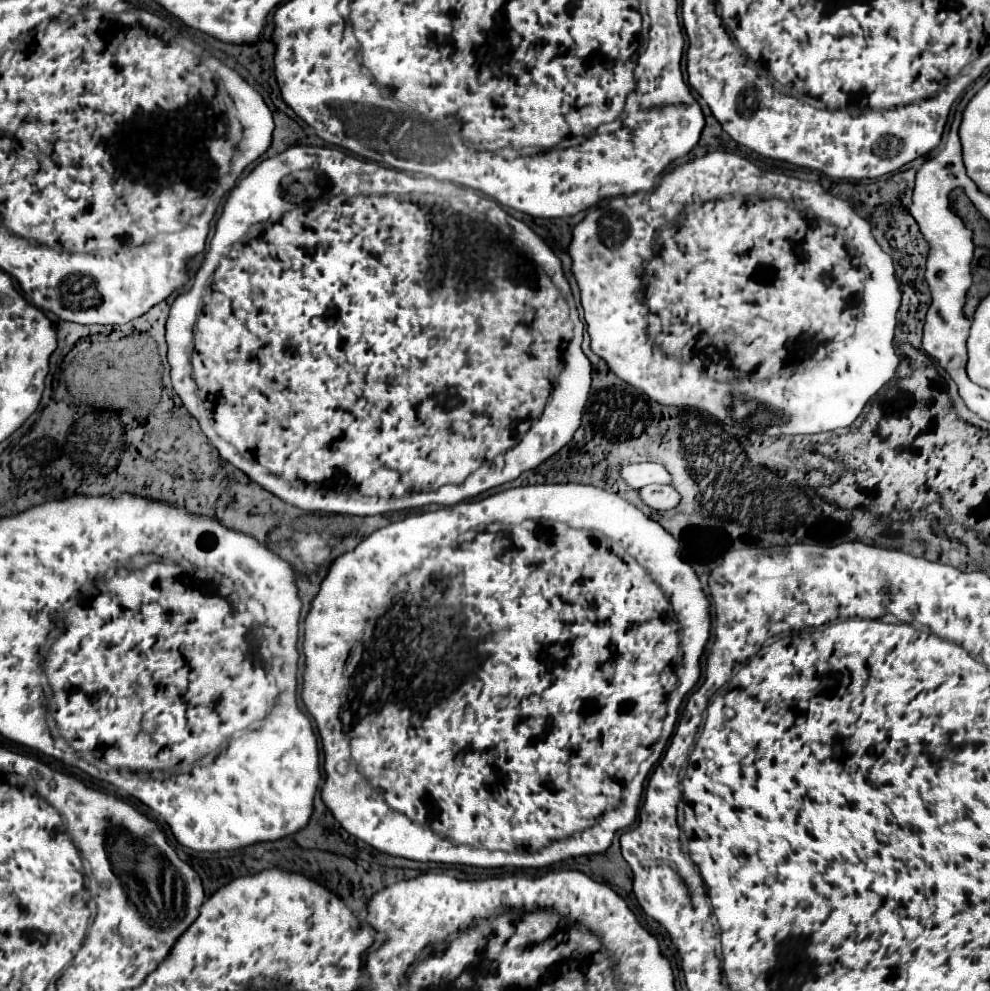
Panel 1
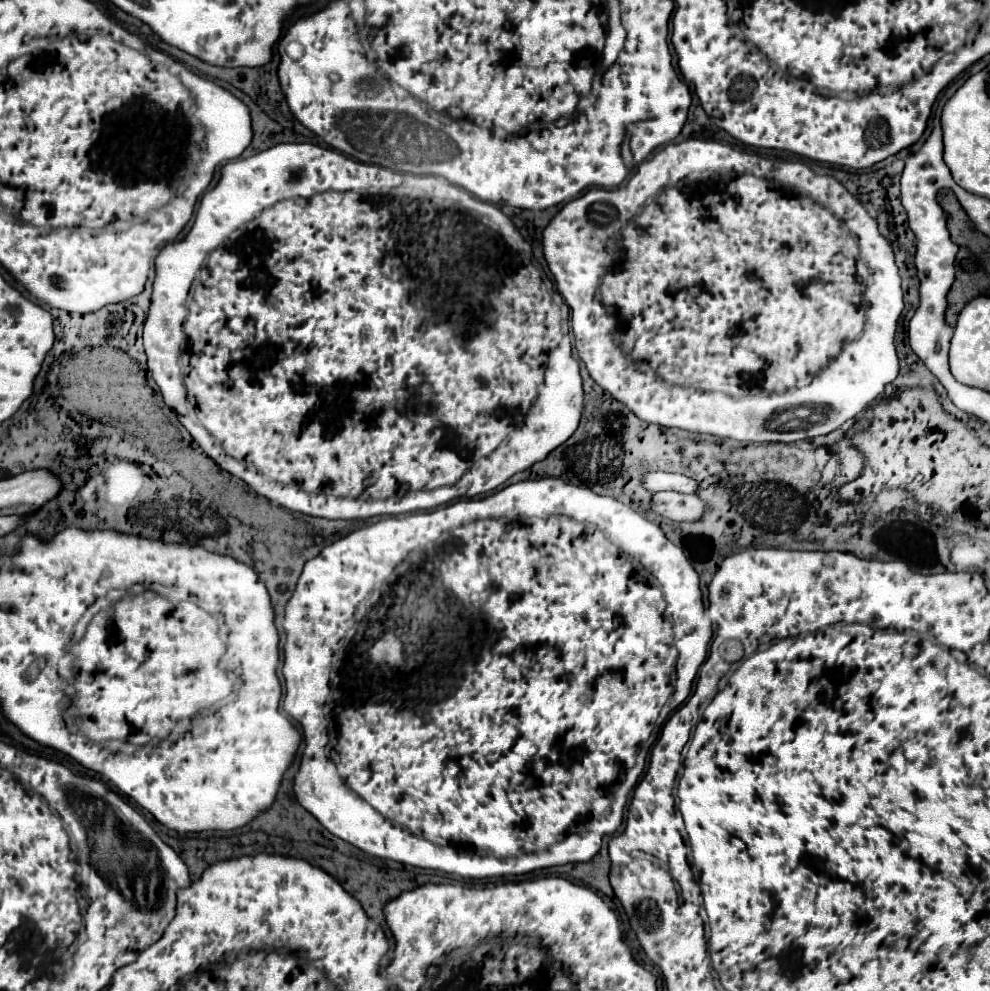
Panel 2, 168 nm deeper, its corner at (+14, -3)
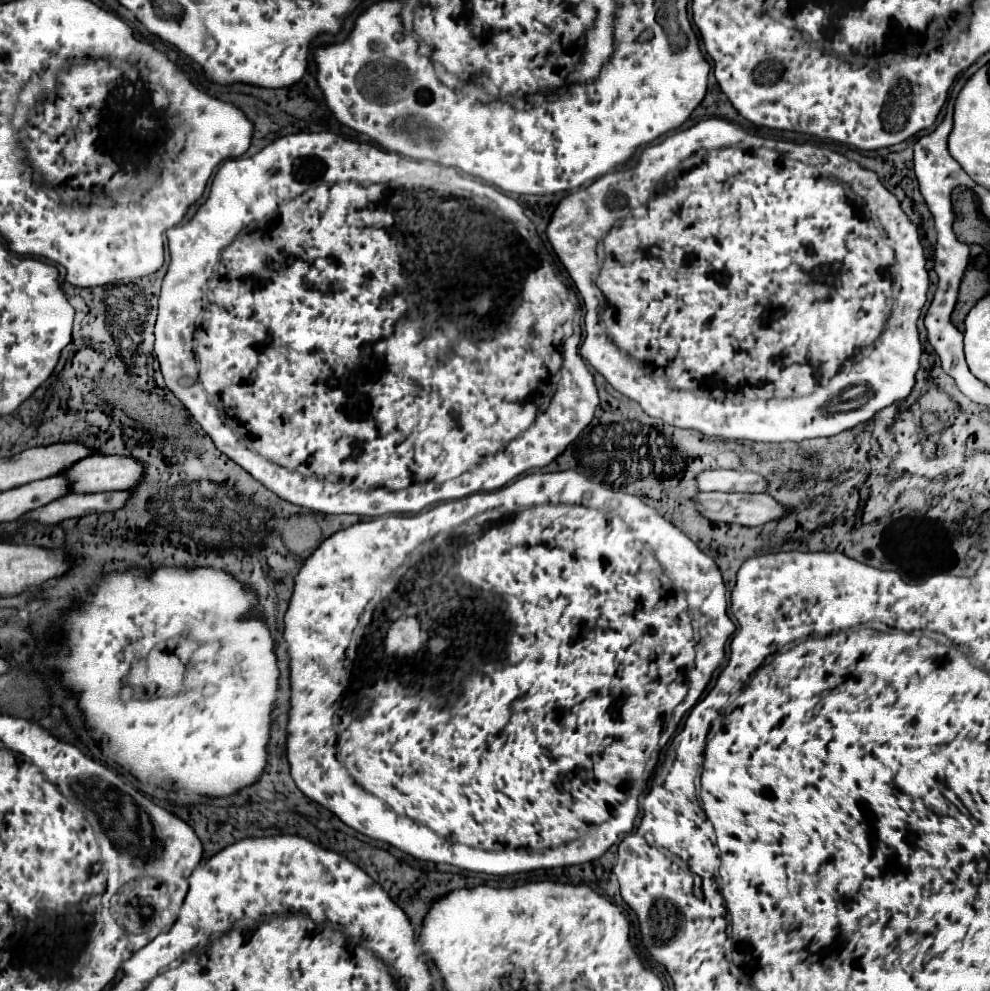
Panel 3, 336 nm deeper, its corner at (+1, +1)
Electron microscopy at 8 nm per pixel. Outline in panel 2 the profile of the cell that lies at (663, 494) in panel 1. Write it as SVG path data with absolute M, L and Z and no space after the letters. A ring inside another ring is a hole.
M655 492L651 496L651 510L675 522L691 522L703 514L705 504L695 494L681 492Z

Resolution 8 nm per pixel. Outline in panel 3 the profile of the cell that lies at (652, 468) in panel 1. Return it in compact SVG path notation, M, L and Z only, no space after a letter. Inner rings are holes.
M708 470L698 476L698 486L702 492L766 492L768 482L748 470Z

